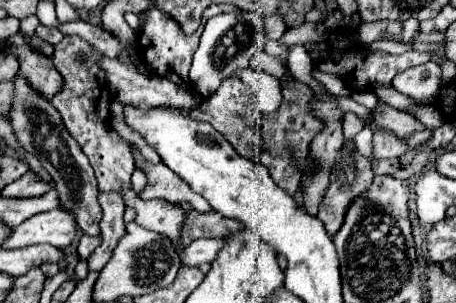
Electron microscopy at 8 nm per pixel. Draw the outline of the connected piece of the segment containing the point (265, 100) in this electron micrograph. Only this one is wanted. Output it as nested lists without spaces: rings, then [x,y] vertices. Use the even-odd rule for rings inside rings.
[[[250,68],[238,69],[234,73],[236,75],[248,86],[251,103],[262,113],[274,113],[282,105],[282,87],[278,77],[255,72]]]

